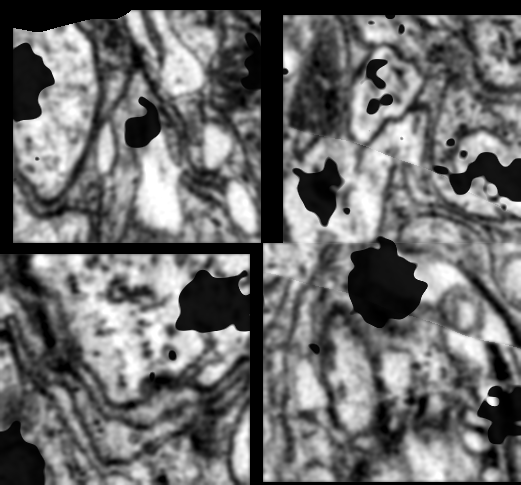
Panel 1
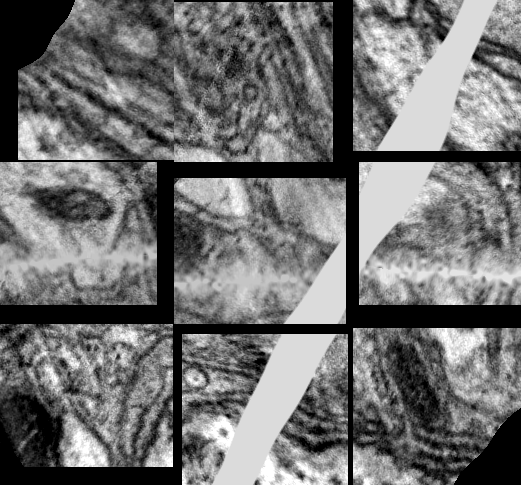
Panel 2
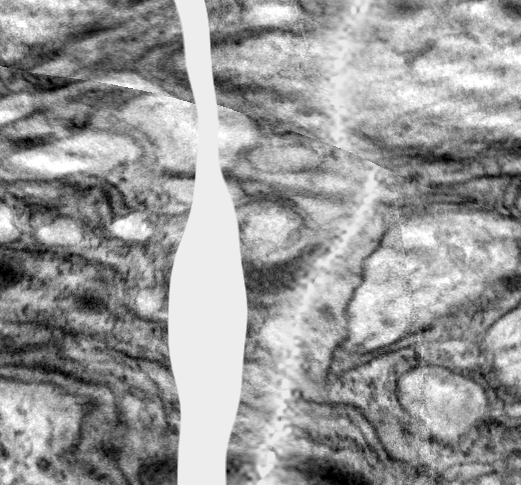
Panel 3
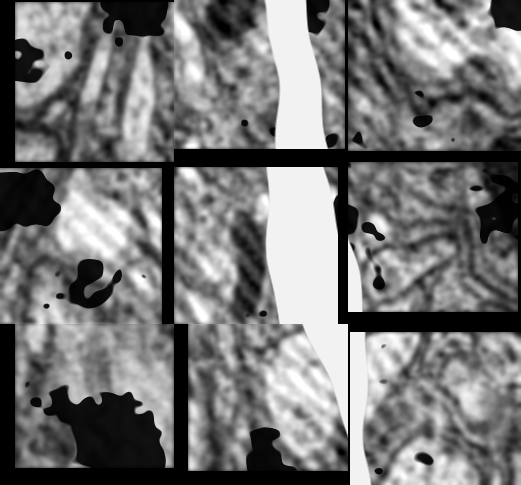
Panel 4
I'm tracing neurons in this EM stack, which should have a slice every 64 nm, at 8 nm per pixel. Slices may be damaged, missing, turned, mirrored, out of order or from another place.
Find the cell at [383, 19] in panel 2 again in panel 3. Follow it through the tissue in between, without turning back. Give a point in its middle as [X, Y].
[24, 1]

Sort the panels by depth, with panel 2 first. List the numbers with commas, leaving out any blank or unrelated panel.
2, 1, 3, 4

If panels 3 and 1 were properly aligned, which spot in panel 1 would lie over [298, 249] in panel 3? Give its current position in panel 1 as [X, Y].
[301, 73]

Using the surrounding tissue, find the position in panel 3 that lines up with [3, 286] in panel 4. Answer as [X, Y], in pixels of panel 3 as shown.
[170, 20]

